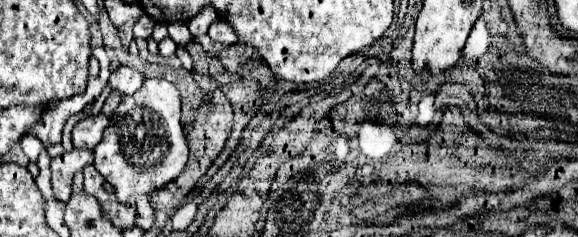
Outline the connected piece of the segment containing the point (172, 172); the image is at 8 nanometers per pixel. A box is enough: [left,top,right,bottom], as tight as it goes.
[94,78,188,202]

